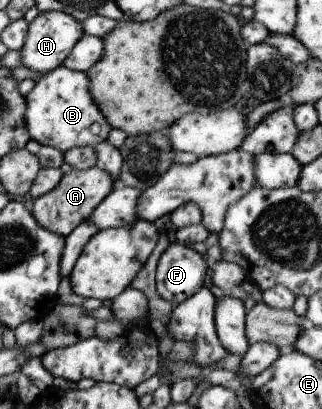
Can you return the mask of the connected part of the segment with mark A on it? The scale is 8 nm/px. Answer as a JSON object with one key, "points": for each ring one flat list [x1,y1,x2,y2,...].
{"points":[[97,166,86,170,74,169,67,174,63,174,59,183,51,191,33,199,30,214,43,229,65,237,77,225,88,219,92,211,111,190,112,181,110,175]]}

